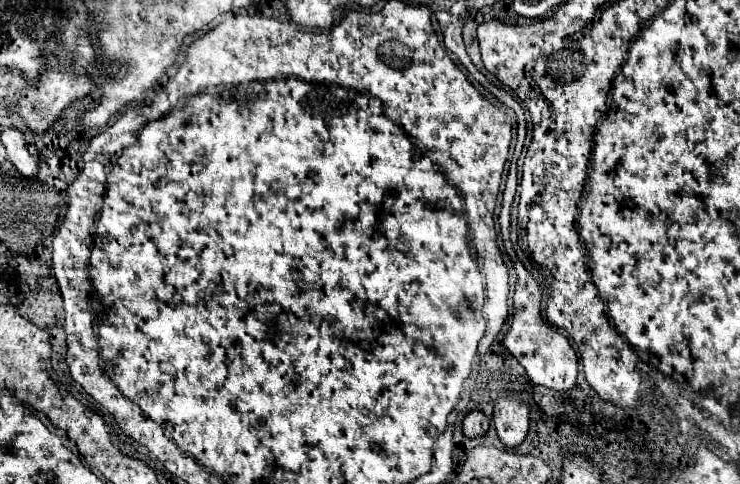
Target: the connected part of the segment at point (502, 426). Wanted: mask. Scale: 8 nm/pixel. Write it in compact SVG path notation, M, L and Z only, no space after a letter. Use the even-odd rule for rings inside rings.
M505 393L495 401L493 423L501 443L517 447L529 431L529 407L513 393Z

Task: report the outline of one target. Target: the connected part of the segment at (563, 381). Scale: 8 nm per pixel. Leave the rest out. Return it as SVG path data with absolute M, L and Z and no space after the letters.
M513 257L513 265L517 271L517 291L513 295L513 319L511 327L503 339L503 345L507 351L525 367L529 379L537 385L543 385L547 389L565 391L575 387L577 379L577 355L565 335L559 331L553 331L551 325L541 317L541 287L535 283L535 279L529 275L529 271Z

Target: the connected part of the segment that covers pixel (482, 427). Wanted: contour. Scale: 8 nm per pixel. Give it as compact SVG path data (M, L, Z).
M473 409L465 419L463 419L463 433L467 437L479 437L485 435L489 429L489 419L481 409Z

